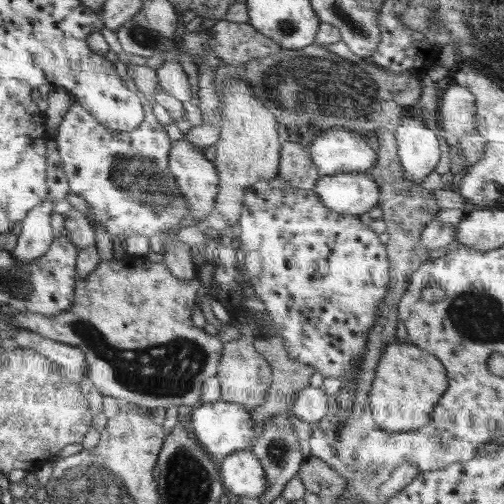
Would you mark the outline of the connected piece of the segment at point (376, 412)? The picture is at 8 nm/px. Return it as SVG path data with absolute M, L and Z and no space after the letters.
M411 341L390 342L378 360L369 392L368 407L380 428L388 432L418 430L430 422L430 412L449 388L444 365L430 352L419 349Z

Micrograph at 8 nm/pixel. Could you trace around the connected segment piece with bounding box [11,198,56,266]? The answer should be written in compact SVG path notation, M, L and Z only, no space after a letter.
M46 198L42 205L30 209L28 216L22 220L22 229L17 236L17 244L11 251L18 265L30 263L38 257L44 256L50 245L53 244L54 236L50 220L54 213L54 204L56 201Z

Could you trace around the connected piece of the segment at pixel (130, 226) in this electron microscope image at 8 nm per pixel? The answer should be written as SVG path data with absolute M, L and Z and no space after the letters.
M143 99L142 106L145 110L144 120L138 128L124 132L106 127L84 106L74 102L64 114L58 132L53 137L58 144L58 151L64 165L62 168L68 179L70 192L86 200L92 214L89 219L92 228L96 230L97 226L101 226L106 229L110 233L112 242L126 241L134 234L148 238L154 234L162 237L166 231L177 232L180 220L189 218L188 204L169 169L169 153L173 142L168 138L164 125L154 118L150 101Z

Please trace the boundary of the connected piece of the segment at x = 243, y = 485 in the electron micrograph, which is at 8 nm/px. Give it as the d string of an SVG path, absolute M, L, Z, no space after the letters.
M251 447L224 457L219 472L224 488L233 495L258 499L264 493L266 474Z

